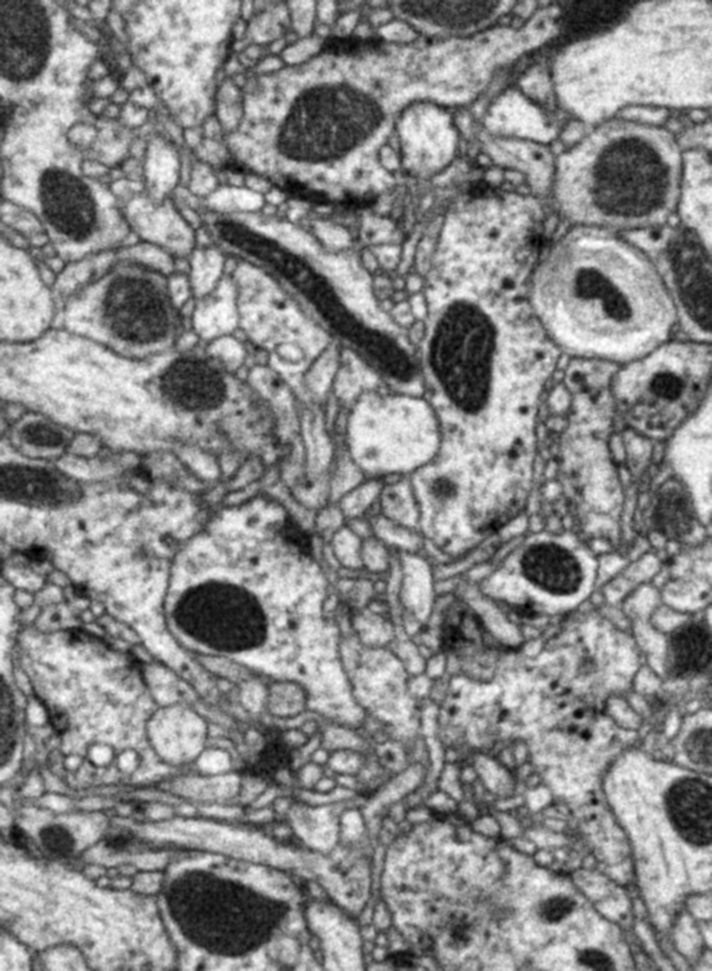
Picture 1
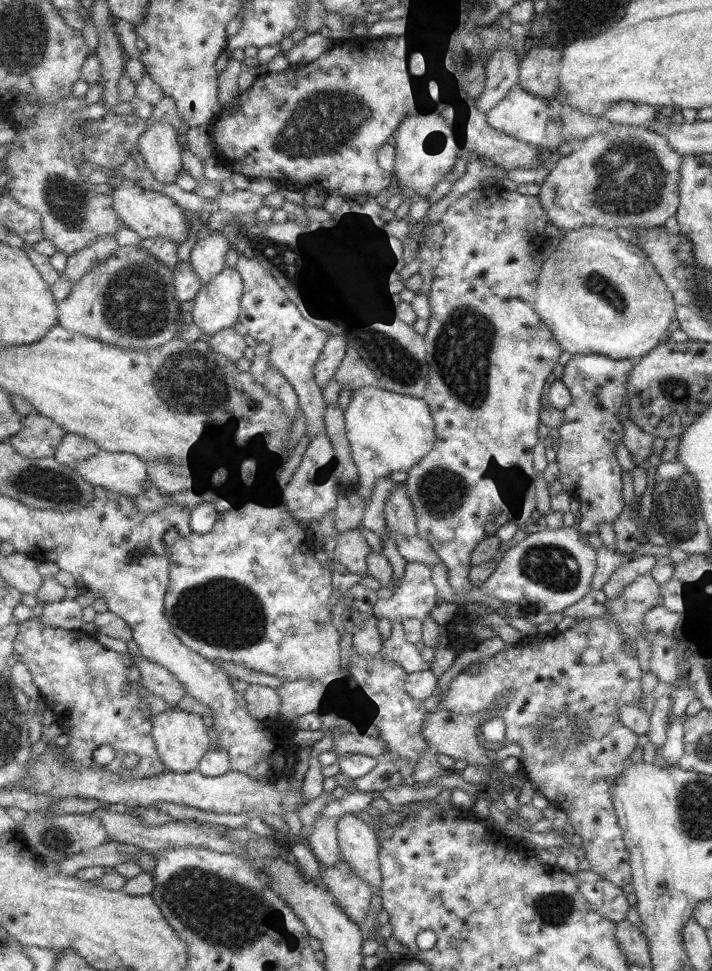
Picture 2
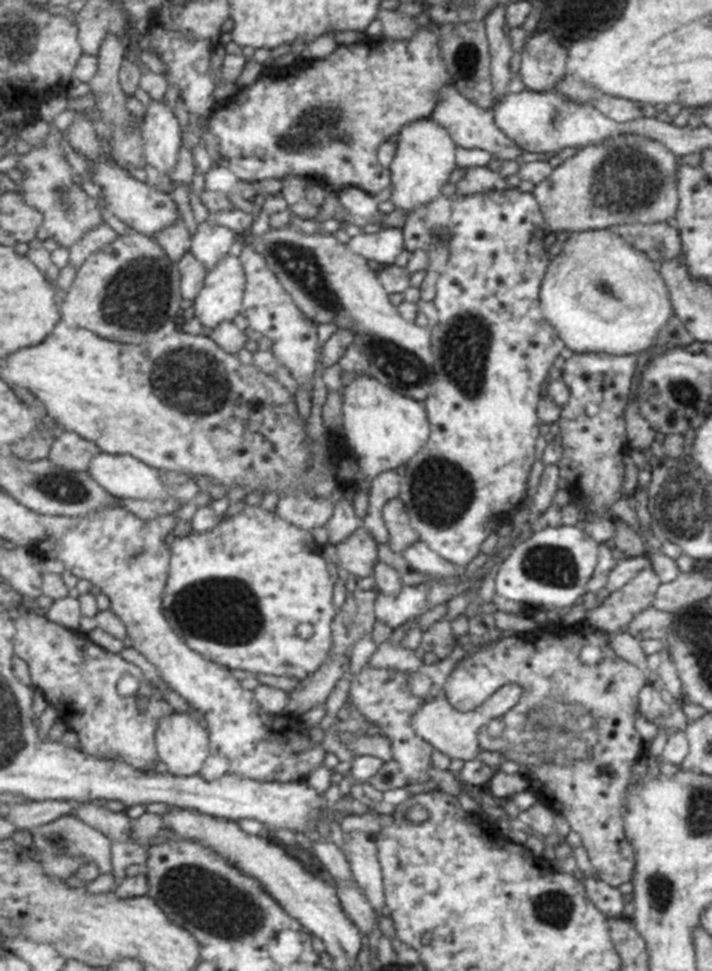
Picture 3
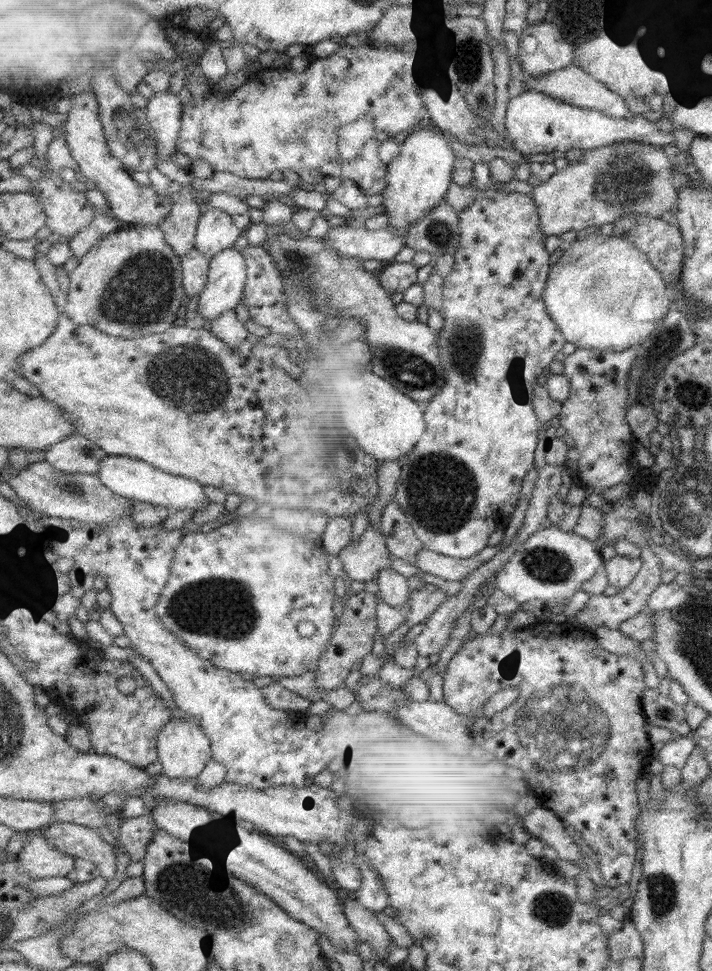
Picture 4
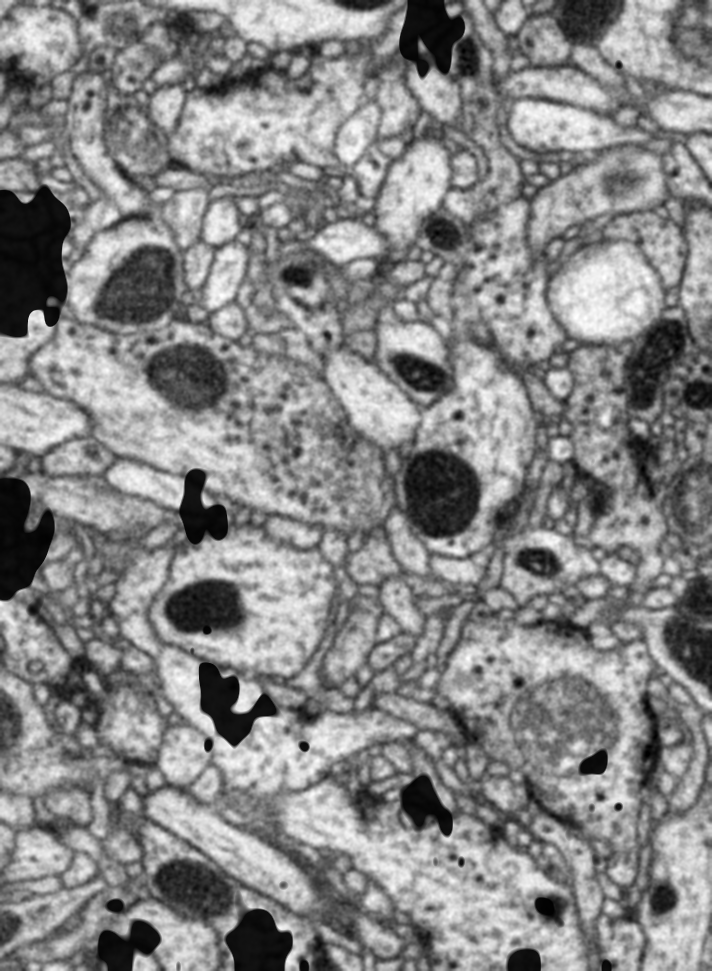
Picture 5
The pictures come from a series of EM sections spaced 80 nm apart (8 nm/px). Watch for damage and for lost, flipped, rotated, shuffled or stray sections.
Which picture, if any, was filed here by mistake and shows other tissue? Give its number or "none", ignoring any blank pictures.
none

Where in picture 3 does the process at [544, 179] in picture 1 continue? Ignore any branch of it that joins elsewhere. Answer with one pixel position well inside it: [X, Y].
[474, 129]

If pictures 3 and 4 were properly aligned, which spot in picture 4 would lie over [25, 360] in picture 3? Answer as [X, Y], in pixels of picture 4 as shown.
[25, 360]

